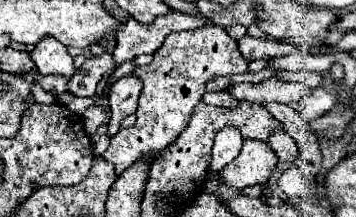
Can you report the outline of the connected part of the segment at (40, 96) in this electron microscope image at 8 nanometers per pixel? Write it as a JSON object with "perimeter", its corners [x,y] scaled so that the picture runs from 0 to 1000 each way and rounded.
{"perimeter":[[[98,373],[98,392],[87,401],[87,424],[98,465],[112,479],[143,479],[157,452],[146,429],[132,429],[118,401],[110,401],[110,392],[104,392],[104,373]]]}

